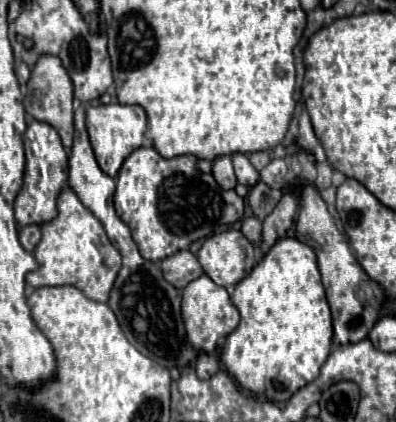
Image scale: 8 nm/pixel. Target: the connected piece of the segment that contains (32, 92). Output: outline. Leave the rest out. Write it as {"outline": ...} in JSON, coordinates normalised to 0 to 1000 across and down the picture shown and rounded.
{"outline":[[[104,130],[78,164],[78,187],[68,192],[73,225],[63,225],[63,263],[109,291],[124,291],[134,306],[144,306],[164,358],[179,358],[184,344],[184,192],[159,159],[154,140],[144,130]]]}

